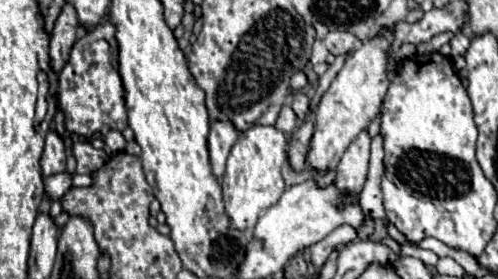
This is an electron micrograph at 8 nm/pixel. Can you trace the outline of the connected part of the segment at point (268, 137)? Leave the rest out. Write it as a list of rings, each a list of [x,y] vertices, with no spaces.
[[[253,125],[249,131],[239,135],[227,159],[227,171],[221,179],[223,205],[231,229],[247,233],[249,227],[257,223],[257,215],[261,215],[261,211],[267,211],[273,203],[277,203],[277,199],[285,191],[285,183],[281,177],[281,167],[285,159],[287,159],[287,141],[279,129]]]

